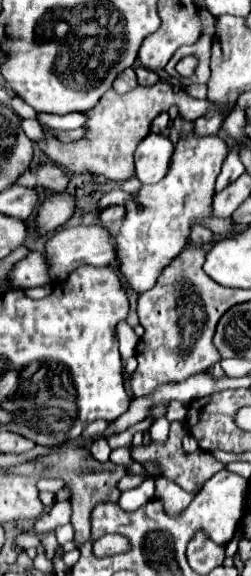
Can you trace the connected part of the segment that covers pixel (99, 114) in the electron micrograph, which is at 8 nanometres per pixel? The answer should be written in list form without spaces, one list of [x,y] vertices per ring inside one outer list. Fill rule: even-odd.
[[[162,80],[156,82],[154,86],[136,86],[134,90],[126,92],[126,94],[108,90],[92,110],[84,112],[84,116],[88,120],[84,124],[86,134],[82,140],[78,140],[74,144],[62,144],[60,140],[56,140],[56,136],[52,136],[52,132],[48,128],[44,128],[42,132],[44,132],[46,142],[36,142],[36,146],[48,156],[50,162],[54,162],[56,166],[62,166],[64,170],[68,170],[72,174],[90,172],[90,174],[102,174],[110,180],[122,182],[122,180],[128,180],[134,176],[132,154],[134,154],[136,146],[144,140],[144,136],[150,132],[152,120],[174,104],[180,108],[180,114],[186,120],[196,120],[202,114],[206,114],[206,110],[210,108],[208,100],[196,100],[183,90],[174,92],[174,88]]]

